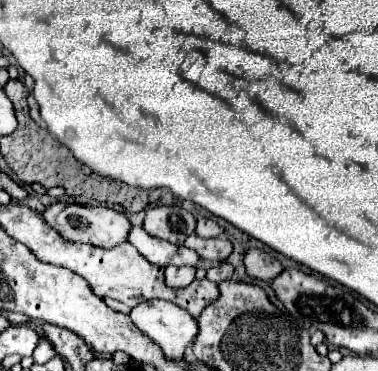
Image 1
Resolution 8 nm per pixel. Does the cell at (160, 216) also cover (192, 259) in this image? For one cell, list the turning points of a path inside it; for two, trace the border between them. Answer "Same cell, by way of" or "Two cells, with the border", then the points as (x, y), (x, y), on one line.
Two cells, with the border (143, 227), (143, 229), (154, 238), (159, 238), (160, 240), (171, 242), (176, 246), (184, 245)

